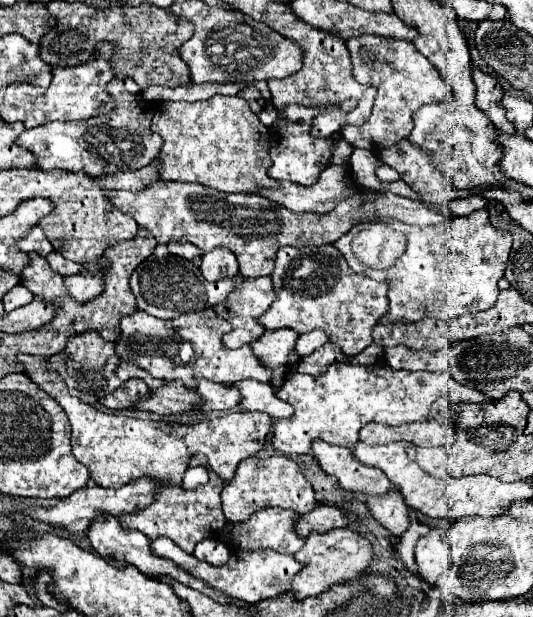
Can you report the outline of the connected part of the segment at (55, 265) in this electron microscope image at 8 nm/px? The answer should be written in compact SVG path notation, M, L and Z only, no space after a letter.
M50 252L48 254L48 264L60 276L72 276L72 274L82 274L84 272L84 266L82 264L70 262L62 254L58 254L58 252Z

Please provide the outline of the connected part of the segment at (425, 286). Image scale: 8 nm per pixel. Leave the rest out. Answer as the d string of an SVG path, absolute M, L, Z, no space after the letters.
M476 210L468 216L452 216L436 226L406 226L408 248L402 254L402 272L370 270L362 266L350 252L350 240L358 232L354 226L348 234L334 242L354 272L366 276L390 278L390 312L380 324L418 322L422 318L450 320L464 312L488 310L498 298L498 280L504 276L510 258L512 236L506 230L496 230L488 220L488 210Z

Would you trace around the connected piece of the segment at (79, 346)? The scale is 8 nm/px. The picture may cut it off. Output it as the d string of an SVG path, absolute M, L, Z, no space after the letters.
M92 330L92 332L84 332L82 336L70 338L68 344L66 344L66 348L64 348L64 352L52 356L50 364L52 364L52 368L58 370L60 376L64 378L64 382L66 382L66 386L68 386L68 392L70 392L72 396L80 398L82 402L88 402L88 404L98 402L102 396L110 394L112 390L116 390L122 382L126 382L126 380L132 378L132 376L142 378L150 388L158 388L158 386L164 384L162 380L148 376L148 374L146 374L144 370L140 370L136 364L130 364L130 362L120 360L120 358L114 354L114 344L102 340L94 330Z

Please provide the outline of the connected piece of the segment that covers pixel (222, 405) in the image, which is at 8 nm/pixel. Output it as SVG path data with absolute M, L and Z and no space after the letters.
M200 380L196 388L192 388L200 396L198 408L204 412L210 410L230 410L240 402L240 394L236 388L228 388L224 384Z

